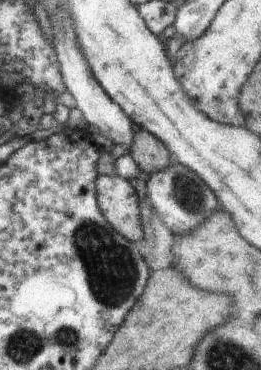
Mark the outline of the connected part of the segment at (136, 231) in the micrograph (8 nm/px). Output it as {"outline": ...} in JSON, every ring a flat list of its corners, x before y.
{"outline":[[99,174,94,183,99,208,110,226,134,243,144,238,133,181,117,174]]}

